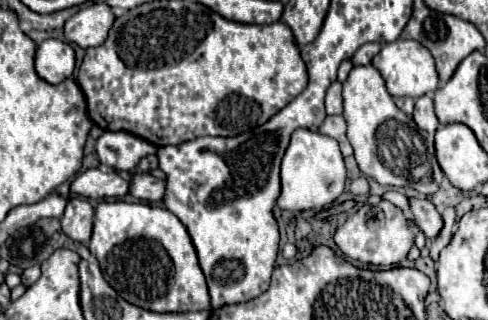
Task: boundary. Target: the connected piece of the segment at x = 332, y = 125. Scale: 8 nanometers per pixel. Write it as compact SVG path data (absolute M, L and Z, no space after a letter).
M326 116L324 124L320 126L318 132L338 140L343 157L350 156L350 154L353 155L353 148L350 146L350 142L348 142L348 138L346 138L346 122L344 122L342 116Z

